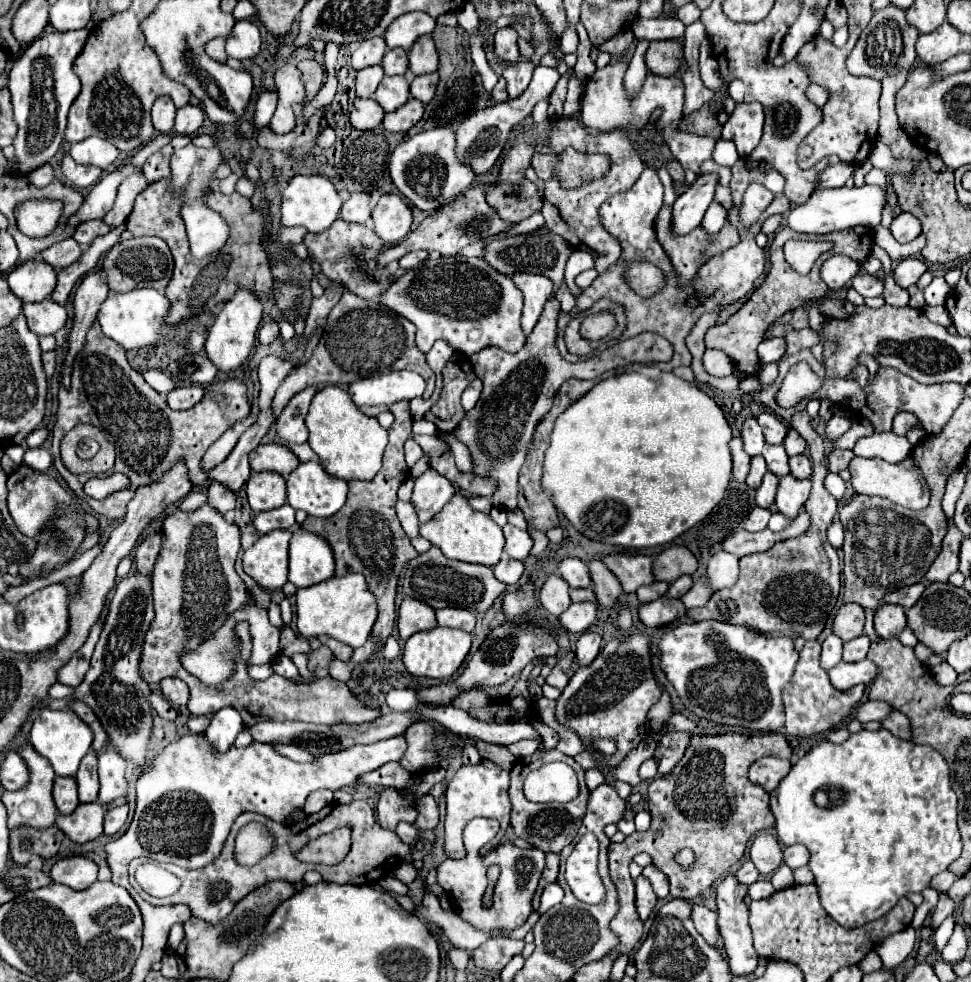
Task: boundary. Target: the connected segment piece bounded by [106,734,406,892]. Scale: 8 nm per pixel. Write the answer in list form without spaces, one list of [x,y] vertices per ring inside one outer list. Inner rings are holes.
[[[186,734],[166,746],[152,766],[140,774],[136,782],[138,804],[130,830],[106,844],[112,882],[132,892],[128,864],[138,856],[172,862],[188,870],[204,868],[220,856],[230,826],[240,812],[258,812],[274,822],[284,822],[292,810],[304,806],[310,792],[322,788],[338,790],[354,784],[360,774],[372,772],[386,762],[396,762],[404,752],[404,736],[394,736],[300,764],[278,754],[270,744],[252,742],[248,748],[230,748],[226,754],[220,754],[208,748],[204,734]]]

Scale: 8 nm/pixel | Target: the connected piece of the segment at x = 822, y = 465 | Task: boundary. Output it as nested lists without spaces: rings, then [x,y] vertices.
[[[806,410],[792,416],[792,428],[808,442],[810,460],[814,464],[812,494],[806,502],[810,528],[804,536],[776,542],[774,548],[768,552],[740,558],[738,582],[732,588],[714,592],[702,608],[688,610],[690,620],[720,620],[748,626],[770,636],[802,636],[804,640],[816,640],[818,634],[824,630],[832,606],[836,604],[836,598],[840,594],[838,554],[826,538],[826,530],[834,522],[834,516],[838,512],[838,500],[824,488],[824,478],[828,474],[824,440],[814,432]]]

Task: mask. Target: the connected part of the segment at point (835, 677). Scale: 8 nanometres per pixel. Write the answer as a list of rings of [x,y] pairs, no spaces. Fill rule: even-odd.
[[[866,658],[860,662],[852,662],[852,664],[840,662],[832,670],[828,670],[828,676],[830,676],[830,682],[834,688],[850,690],[856,684],[870,684],[874,680],[876,672],[878,672],[876,664]]]

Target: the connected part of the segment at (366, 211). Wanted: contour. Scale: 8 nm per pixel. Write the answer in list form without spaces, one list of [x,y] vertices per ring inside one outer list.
[[[354,192],[350,196],[350,200],[344,202],[340,216],[344,216],[344,220],[348,222],[368,222],[370,220],[370,200],[366,192]]]

